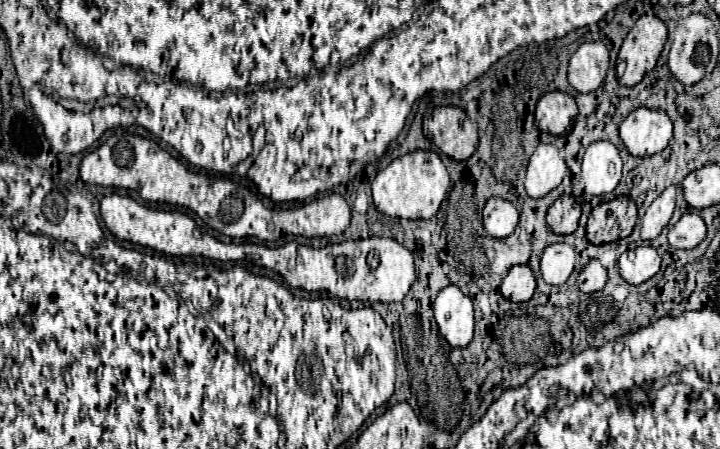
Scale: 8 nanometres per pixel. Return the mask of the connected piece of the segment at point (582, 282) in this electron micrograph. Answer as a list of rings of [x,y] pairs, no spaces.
[[[591,260],[579,274],[579,290],[581,292],[597,292],[605,286],[607,282],[607,270],[605,266],[601,266],[599,260]]]

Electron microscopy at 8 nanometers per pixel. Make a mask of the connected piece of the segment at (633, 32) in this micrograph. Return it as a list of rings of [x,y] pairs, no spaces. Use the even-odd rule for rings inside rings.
[[[655,14],[641,16],[623,40],[619,60],[627,64],[619,82],[623,86],[635,86],[647,72],[655,68],[655,62],[667,42],[667,26]]]

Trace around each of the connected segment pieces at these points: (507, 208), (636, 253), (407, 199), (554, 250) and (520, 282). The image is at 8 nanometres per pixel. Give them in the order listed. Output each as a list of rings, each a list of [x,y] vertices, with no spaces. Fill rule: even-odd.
[[[489,198],[483,208],[485,232],[493,238],[507,238],[513,234],[519,220],[517,208],[503,198]]]
[[[635,248],[627,250],[619,258],[619,274],[629,284],[643,284],[653,278],[661,268],[661,258],[655,248]]]
[[[417,150],[393,160],[385,170],[377,172],[373,184],[373,202],[375,208],[389,218],[407,218],[407,220],[431,220],[449,190],[449,174],[439,158],[431,150]]]
[[[551,244],[541,256],[541,276],[547,284],[563,284],[575,266],[575,250],[569,244]]]
[[[513,266],[501,282],[501,294],[511,302],[527,302],[535,292],[535,276],[529,266]]]

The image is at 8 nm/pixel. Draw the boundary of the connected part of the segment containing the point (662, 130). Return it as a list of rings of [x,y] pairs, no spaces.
[[[637,108],[621,122],[619,134],[631,156],[645,158],[667,148],[673,124],[663,110]]]

